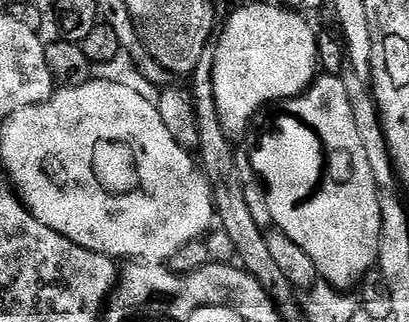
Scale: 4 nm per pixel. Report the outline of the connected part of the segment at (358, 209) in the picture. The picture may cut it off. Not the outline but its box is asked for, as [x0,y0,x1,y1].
[253,75,382,290]

